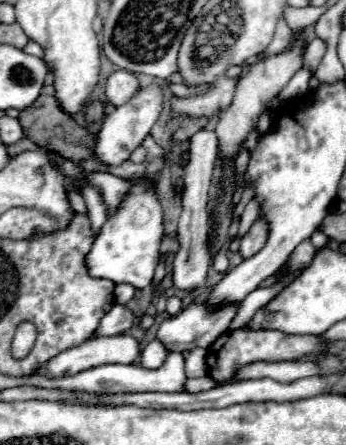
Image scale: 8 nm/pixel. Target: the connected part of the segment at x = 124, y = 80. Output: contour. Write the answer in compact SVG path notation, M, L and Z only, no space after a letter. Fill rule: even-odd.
M117 70L109 76L107 80L107 88L105 88L105 96L107 102L113 106L121 106L125 104L135 92L139 90L139 78L129 72L129 70Z

